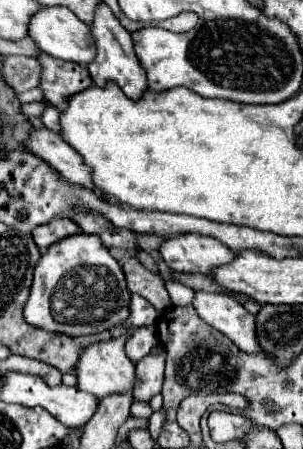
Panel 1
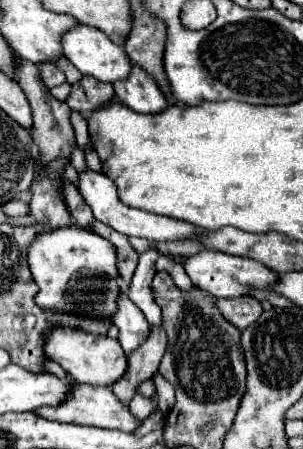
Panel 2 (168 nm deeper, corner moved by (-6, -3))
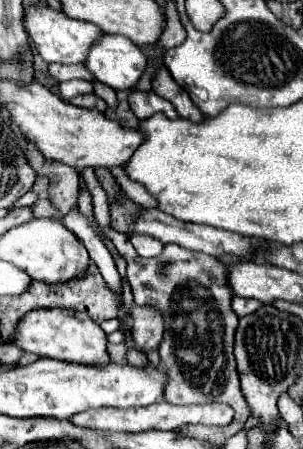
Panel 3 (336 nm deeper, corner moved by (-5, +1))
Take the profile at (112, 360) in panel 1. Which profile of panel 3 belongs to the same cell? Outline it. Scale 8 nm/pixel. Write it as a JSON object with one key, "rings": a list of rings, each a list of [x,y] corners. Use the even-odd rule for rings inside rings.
{"rings":[[[61,308],[31,310],[31,314],[27,314],[23,322],[19,322],[19,330],[15,330],[15,338],[11,338],[11,342],[25,352],[33,352],[45,358],[91,366],[109,364],[105,332],[83,312],[71,312]]]}

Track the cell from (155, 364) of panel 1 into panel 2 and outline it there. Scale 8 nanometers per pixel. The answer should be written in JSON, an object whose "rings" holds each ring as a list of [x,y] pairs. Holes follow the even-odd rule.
{"rings":[[[156,374],[152,378],[154,386],[156,386],[156,396],[158,396],[158,408],[166,414],[172,406],[174,406],[174,388],[170,386],[168,380],[160,378],[160,374]]]}

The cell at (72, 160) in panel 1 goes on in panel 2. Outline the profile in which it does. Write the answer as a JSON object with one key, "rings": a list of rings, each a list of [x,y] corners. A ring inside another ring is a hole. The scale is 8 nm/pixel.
{"rings":[[[90,168],[78,172],[78,190],[80,190],[82,198],[86,200],[86,204],[92,208],[96,220],[112,226],[114,230],[118,230],[126,236],[140,236],[140,238],[146,238],[150,242],[158,242],[158,240],[182,240],[182,238],[192,240],[204,232],[204,228],[200,228],[200,226],[194,226],[194,224],[188,224],[182,220],[172,220],[166,216],[158,216],[158,214],[152,214],[152,212],[146,212],[140,208],[130,208],[130,206],[122,204],[118,194],[116,194],[114,180],[102,172],[94,172]]]}

